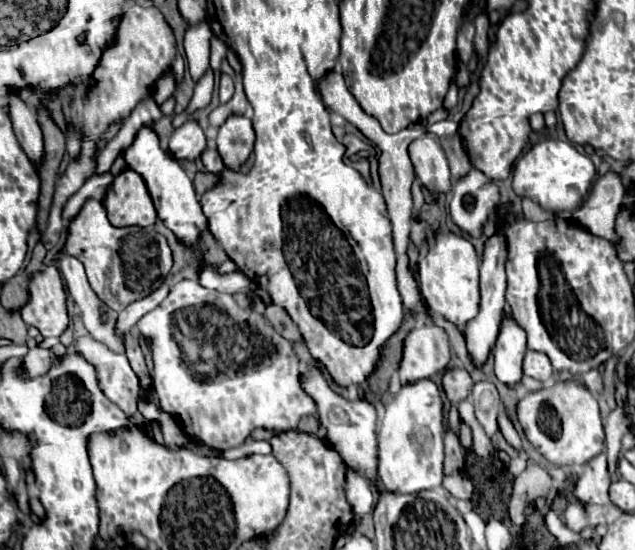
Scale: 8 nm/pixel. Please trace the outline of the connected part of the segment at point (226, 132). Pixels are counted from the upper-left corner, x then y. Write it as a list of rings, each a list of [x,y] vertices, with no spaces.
[[[231,115],[217,135],[217,149],[227,169],[237,171],[253,151],[255,131],[251,121],[241,115]]]

